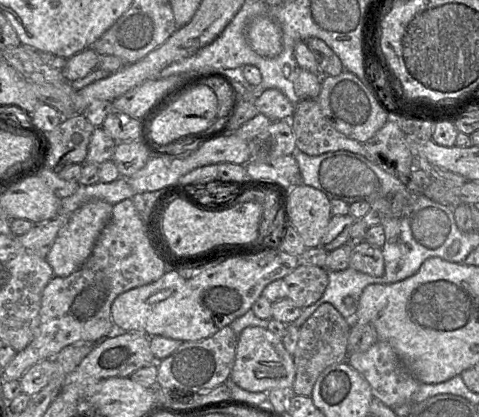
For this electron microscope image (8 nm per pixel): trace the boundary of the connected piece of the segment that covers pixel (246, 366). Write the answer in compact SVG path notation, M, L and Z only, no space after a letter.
M246 327L238 335L234 364L230 379L249 392L268 392L271 389L291 390L295 378L292 355L285 349L282 339L267 328Z

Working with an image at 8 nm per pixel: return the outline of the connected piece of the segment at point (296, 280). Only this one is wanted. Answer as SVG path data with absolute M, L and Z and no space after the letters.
M298 265L283 278L287 286L287 298L299 308L318 301L328 285L328 270L314 265Z

